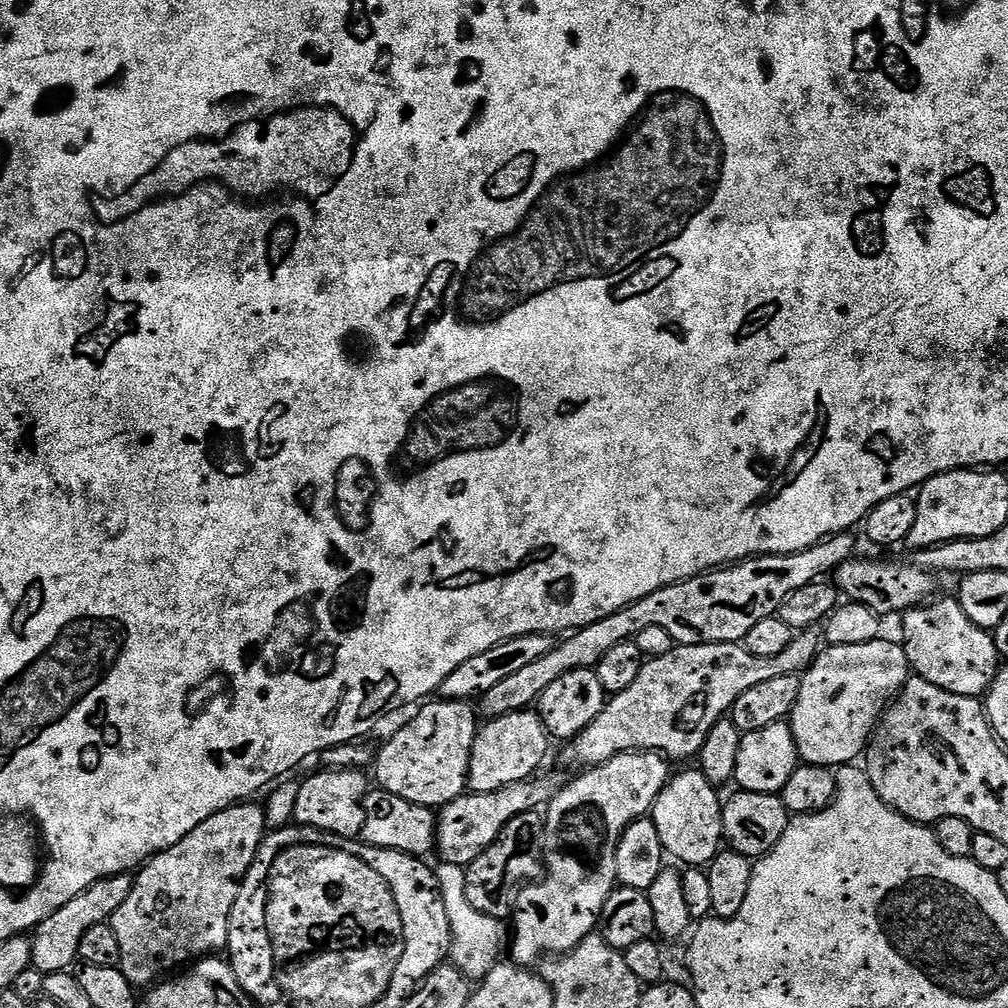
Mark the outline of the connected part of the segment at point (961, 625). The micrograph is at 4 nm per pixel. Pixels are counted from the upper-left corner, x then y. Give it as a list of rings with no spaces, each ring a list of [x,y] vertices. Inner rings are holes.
[[[959,599],[935,600],[903,613],[902,643],[909,669],[950,694],[983,697],[1002,664],[993,633],[974,626],[974,622],[966,618]]]

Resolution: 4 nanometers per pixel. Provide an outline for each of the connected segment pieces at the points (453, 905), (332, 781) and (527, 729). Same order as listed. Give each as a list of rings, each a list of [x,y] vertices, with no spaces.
[[[439,863],[435,867],[436,885],[442,894],[443,905],[446,906],[446,916],[450,920],[451,954],[449,961],[467,979],[474,984],[484,980],[486,974],[499,963],[502,946],[501,921],[492,916],[484,915],[475,910],[466,899],[465,867],[456,863]]]
[[[354,768],[319,770],[299,781],[298,800],[294,802],[293,821],[301,828],[313,828],[356,840],[364,825],[364,800],[370,785],[363,771]]]
[[[525,710],[505,716],[493,716],[484,723],[479,725],[474,746],[470,750],[468,788],[472,792],[490,794],[514,782],[531,780],[543,769],[540,767],[548,756],[550,737],[548,727],[540,721],[539,712]]]

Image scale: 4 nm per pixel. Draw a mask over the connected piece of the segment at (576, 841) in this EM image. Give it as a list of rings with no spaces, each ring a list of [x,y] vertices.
[[[623,752],[610,762],[597,768],[581,771],[577,780],[563,785],[556,797],[547,805],[544,816],[545,873],[539,880],[520,889],[514,900],[516,933],[512,936],[511,959],[521,966],[532,966],[545,954],[563,954],[577,948],[587,936],[597,931],[602,906],[606,898],[616,891],[616,847],[622,834],[635,820],[647,817],[652,811],[658,794],[670,779],[669,761],[658,752]]]

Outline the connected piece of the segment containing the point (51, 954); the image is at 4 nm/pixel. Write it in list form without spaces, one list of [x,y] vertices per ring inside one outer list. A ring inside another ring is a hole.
[[[127,872],[117,876],[104,876],[98,882],[94,882],[82,894],[70,898],[66,906],[62,906],[50,918],[46,918],[34,929],[32,940],[32,967],[45,972],[67,972],[77,963],[82,946],[82,937],[90,926],[106,924],[112,919],[112,915],[126,902],[127,895],[132,889],[133,877]]]

